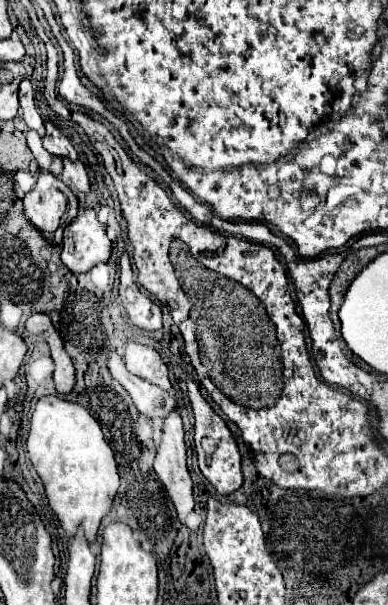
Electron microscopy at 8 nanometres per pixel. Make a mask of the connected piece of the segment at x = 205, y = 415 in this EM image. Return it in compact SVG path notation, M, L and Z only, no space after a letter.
M191 378L187 380L187 392L189 392L189 400L191 400L191 406L193 406L193 414L195 414L195 452L199 456L199 468L201 468L203 476L215 486L215 490L219 494L231 494L243 482L241 456L239 456L237 442L231 436L225 420L201 396L199 386Z

